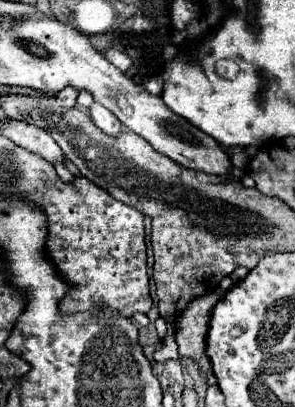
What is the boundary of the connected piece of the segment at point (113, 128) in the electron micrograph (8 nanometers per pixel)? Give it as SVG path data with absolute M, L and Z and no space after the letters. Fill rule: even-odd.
M94 102L92 108L90 108L90 116L92 116L94 124L96 124L104 134L116 136L116 134L122 132L122 124L118 122L118 118L116 118L108 108L104 108L102 104L96 104L96 102Z

